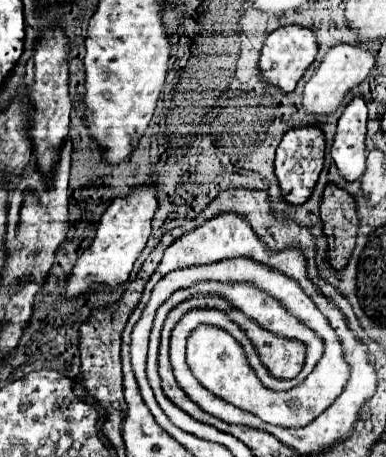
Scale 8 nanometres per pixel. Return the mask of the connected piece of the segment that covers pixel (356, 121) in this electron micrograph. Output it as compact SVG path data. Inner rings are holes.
M356 95L344 107L338 121L338 131L332 145L332 159L348 181L356 181L364 173L366 119L368 119L368 107L364 99Z

